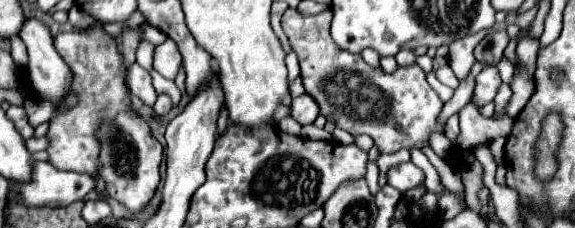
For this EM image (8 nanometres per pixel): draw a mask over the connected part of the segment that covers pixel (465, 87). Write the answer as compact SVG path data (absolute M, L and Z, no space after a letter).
M476 62L474 66L472 66L472 70L470 70L470 74L464 78L464 80L460 80L460 86L454 90L454 96L444 104L444 108L442 108L442 112L440 112L440 124L442 122L446 122L448 120L448 116L452 116L452 114L456 114L468 100L470 100L470 96L472 96L472 90L474 90L474 80L476 80L476 76L478 76L478 72L484 68L484 64L480 64L480 62Z

